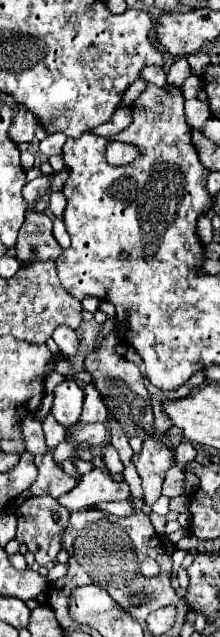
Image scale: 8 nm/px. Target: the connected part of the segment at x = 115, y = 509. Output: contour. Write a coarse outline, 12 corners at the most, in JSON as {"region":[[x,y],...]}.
{"region":[[100,502],[92,508],[124,516],[132,514],[132,502]]}

